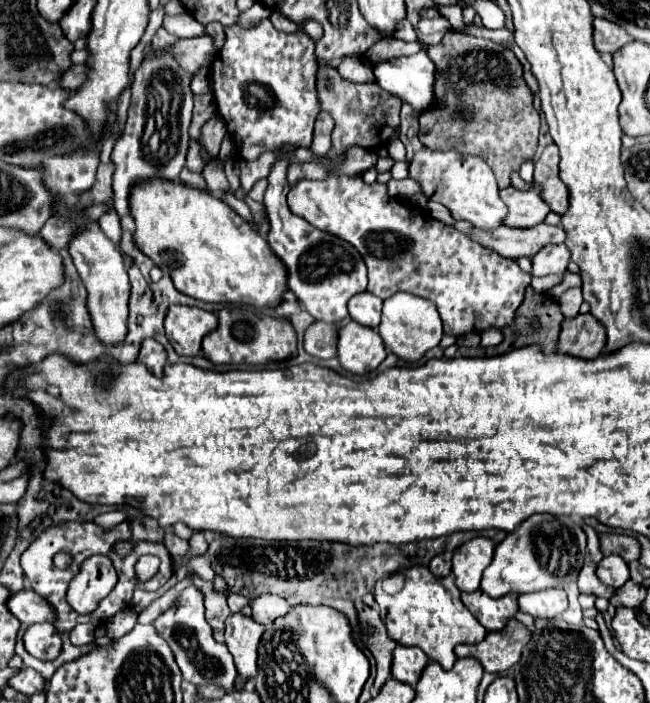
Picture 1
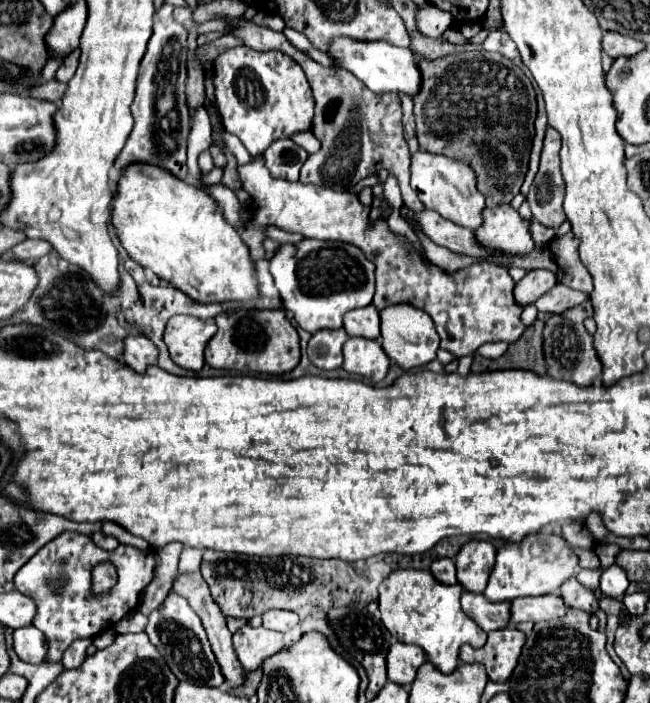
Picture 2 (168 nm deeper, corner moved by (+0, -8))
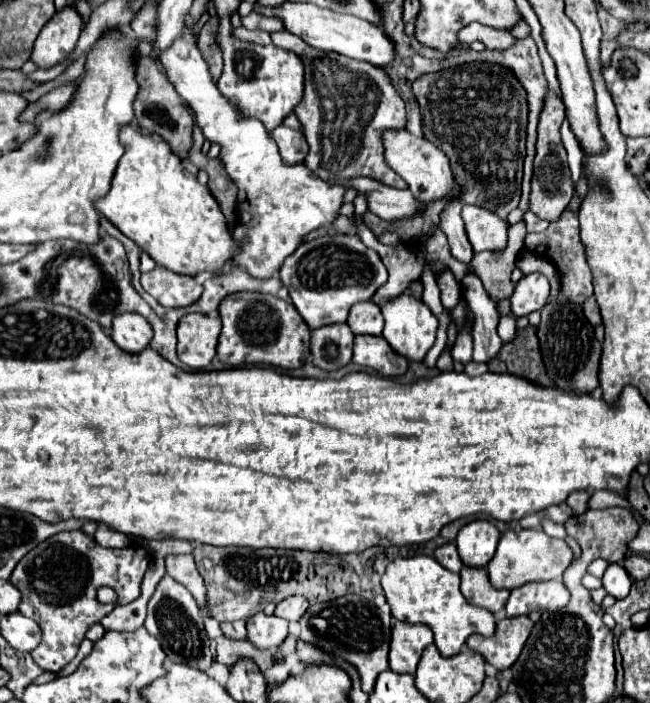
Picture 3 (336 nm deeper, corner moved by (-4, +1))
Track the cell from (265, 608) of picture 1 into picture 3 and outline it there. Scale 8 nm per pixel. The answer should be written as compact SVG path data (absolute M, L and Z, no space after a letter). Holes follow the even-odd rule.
M292 595L276 605L276 615L286 621L298 621L306 609L308 609L308 599L302 595Z

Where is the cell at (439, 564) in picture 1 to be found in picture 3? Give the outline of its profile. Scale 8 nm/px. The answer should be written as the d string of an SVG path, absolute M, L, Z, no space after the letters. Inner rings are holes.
M444 543L442 547L438 547L434 551L434 557L436 561L440 561L440 565L444 565L448 571L454 571L458 573L462 569L462 561L458 557L458 551L456 551L456 543Z

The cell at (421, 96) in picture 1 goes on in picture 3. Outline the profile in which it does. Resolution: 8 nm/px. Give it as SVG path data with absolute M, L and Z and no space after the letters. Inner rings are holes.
M284 1L278 7L264 7L260 3L254 3L254 11L258 15L264 15L264 17L280 19L286 31L298 35L300 39L304 39L314 49L334 51L334 53L340 53L340 55L346 55L346 57L352 57L358 61L368 61L370 65L376 65L376 67L388 65L396 53L394 45L386 37L386 33L380 27L376 27L370 21L364 21L360 17L322 9L318 5L312 5L312 3L294 3L294 1Z

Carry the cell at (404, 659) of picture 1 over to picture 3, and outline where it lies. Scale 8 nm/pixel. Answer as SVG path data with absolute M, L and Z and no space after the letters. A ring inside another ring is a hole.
M394 621L392 639L390 639L390 669L394 673L414 675L420 655L426 645L432 643L430 627L422 623L404 623Z

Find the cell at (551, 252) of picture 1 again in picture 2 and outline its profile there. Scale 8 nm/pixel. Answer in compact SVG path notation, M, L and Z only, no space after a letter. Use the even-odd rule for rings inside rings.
M530 270L526 276L516 284L514 297L518 304L527 306L535 303L540 296L556 286L556 274L550 270Z

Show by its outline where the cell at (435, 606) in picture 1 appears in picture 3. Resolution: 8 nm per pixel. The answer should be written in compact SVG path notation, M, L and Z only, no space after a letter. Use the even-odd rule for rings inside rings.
M430 555L394 559L386 567L386 573L382 575L382 589L392 609L392 615L398 621L424 623L432 629L434 645L438 647L442 657L456 655L472 633L492 637L496 631L494 613L488 609L470 605L460 591L460 575L444 569Z

